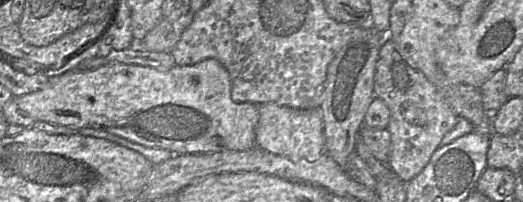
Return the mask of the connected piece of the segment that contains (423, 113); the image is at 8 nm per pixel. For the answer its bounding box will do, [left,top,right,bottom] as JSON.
[373,38,458,183]

